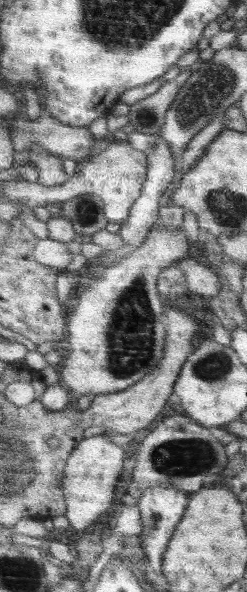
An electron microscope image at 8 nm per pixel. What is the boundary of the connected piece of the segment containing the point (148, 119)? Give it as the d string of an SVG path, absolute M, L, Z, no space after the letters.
M190 67L184 68L178 76L163 83L154 94L131 106L131 110L126 116L134 131L145 135L160 132L166 120L166 112L170 109L180 87L190 78L191 74Z

